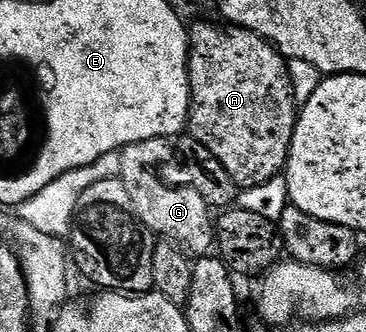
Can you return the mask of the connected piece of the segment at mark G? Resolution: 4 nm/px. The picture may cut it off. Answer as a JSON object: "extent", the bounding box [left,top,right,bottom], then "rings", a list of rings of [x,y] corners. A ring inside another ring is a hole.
{"extent":[121,139,217,258],"rings":[[[166,139],[146,140],[130,144],[122,149],[121,179],[125,190],[129,190],[129,198],[133,198],[135,215],[150,232],[167,242],[174,242],[184,252],[195,258],[202,258],[212,251],[217,240],[217,228],[213,223],[213,209],[201,198],[196,188],[184,186],[174,188],[166,184],[155,171],[171,156],[171,148]]]}

